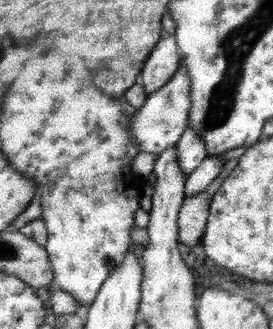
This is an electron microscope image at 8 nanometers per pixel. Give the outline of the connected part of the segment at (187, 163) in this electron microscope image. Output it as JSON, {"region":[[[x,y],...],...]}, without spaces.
{"region":[[[186,128],[175,146],[176,162],[186,177],[190,176],[190,173],[202,162],[202,159],[209,156],[202,138],[192,128]]]}

